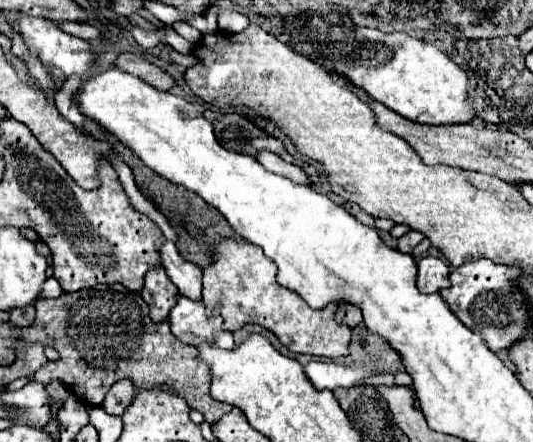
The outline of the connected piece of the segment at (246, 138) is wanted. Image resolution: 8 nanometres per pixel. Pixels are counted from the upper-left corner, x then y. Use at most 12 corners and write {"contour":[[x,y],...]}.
{"contour":[[214,111],[214,125],[224,149],[250,157],[260,151],[286,151],[280,139],[256,127],[240,113]]}

